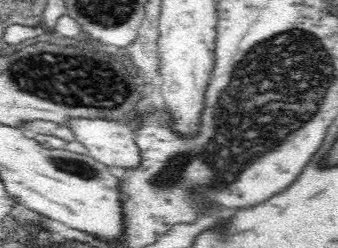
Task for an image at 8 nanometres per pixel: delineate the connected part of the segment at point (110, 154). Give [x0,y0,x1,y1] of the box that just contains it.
[65,116,140,168]

